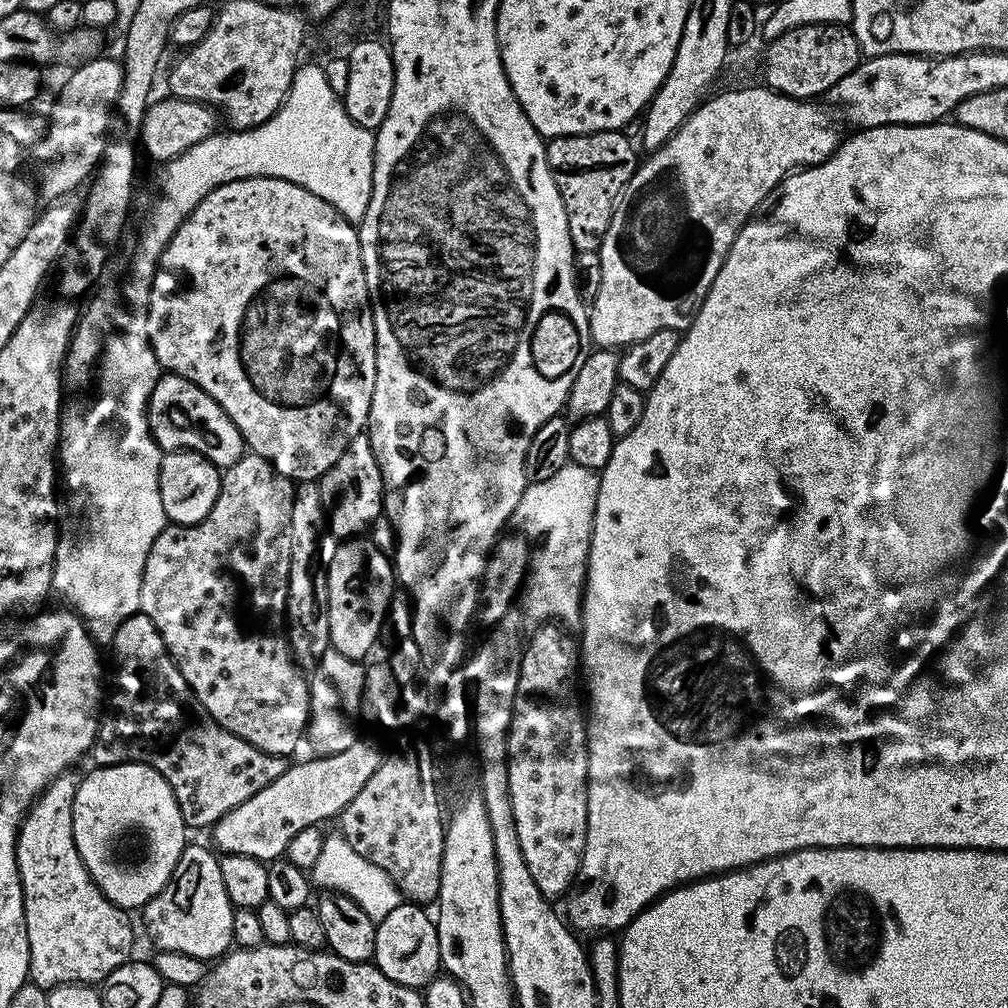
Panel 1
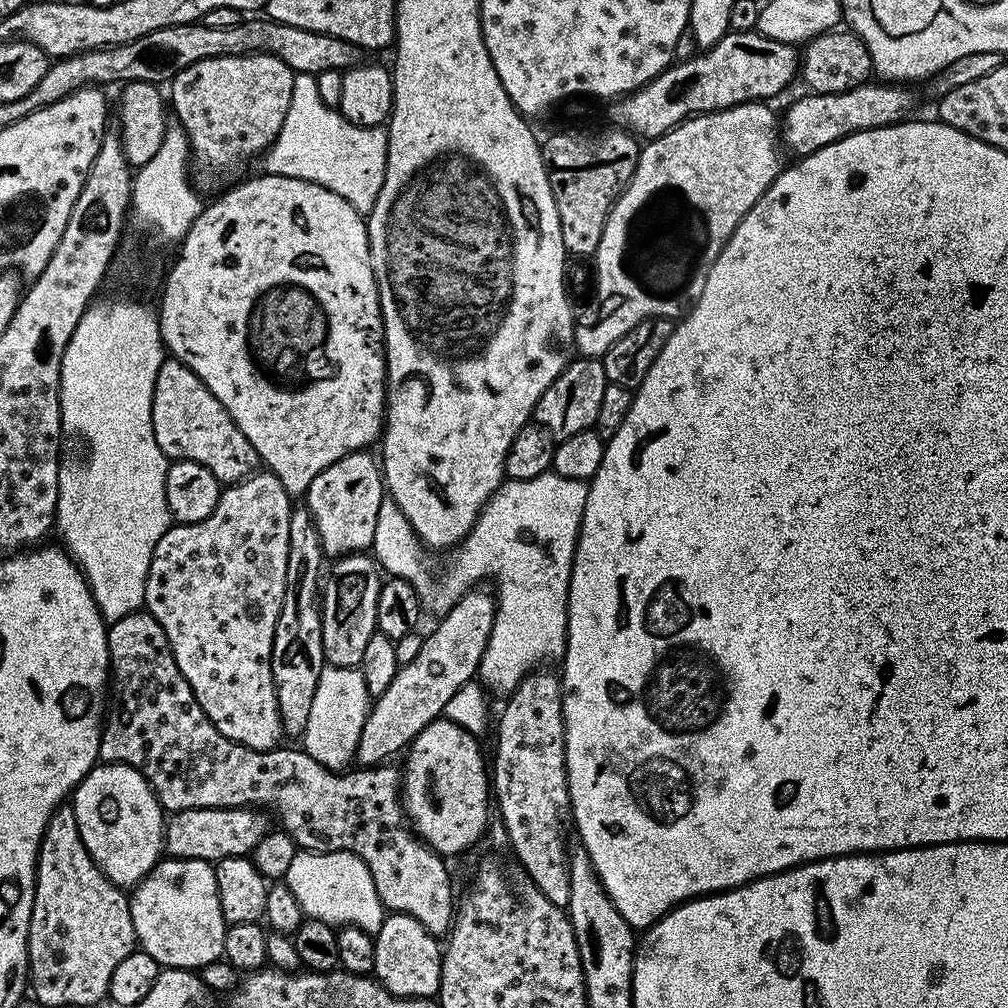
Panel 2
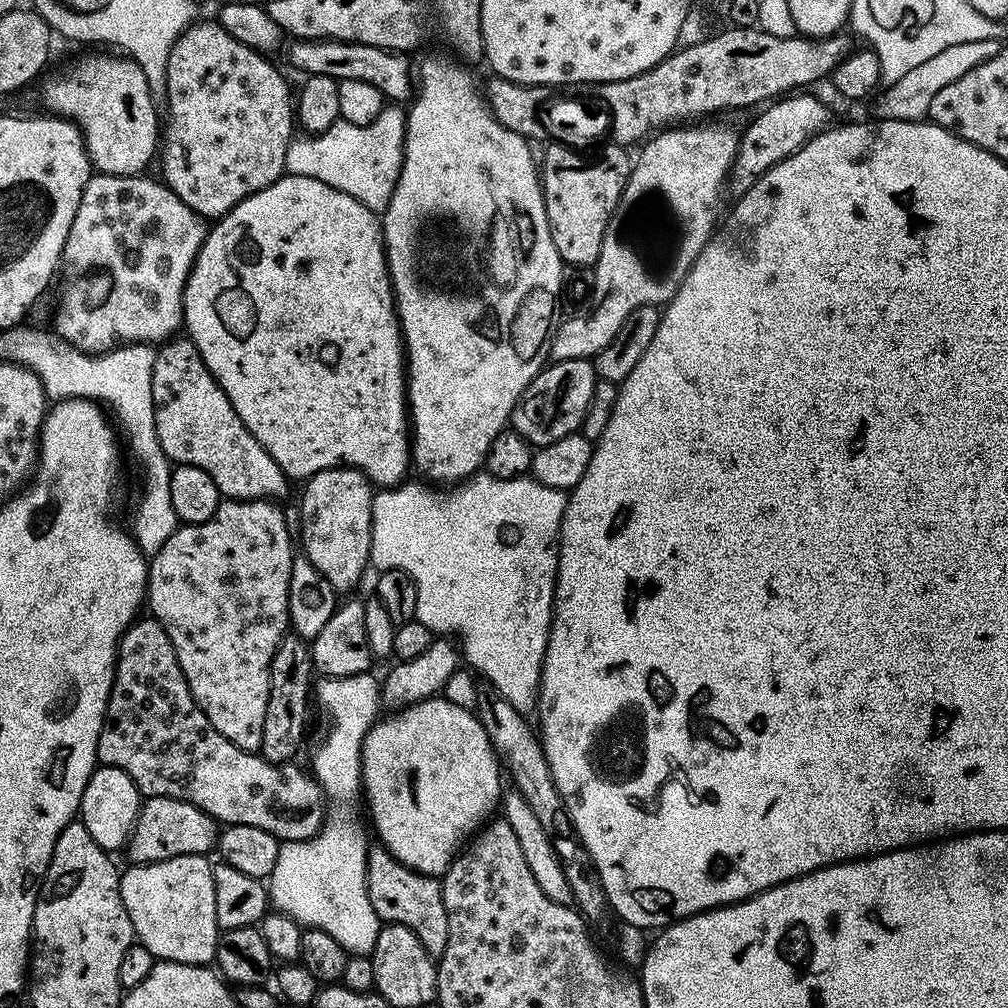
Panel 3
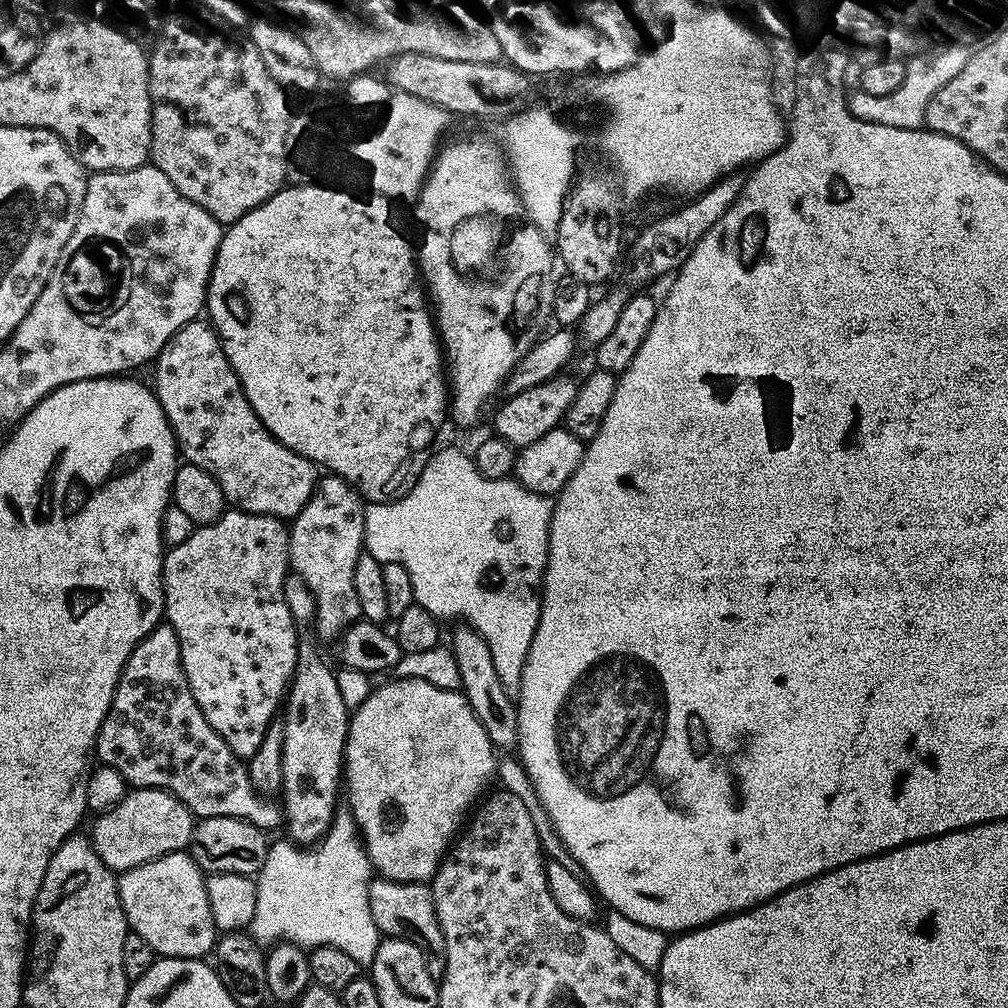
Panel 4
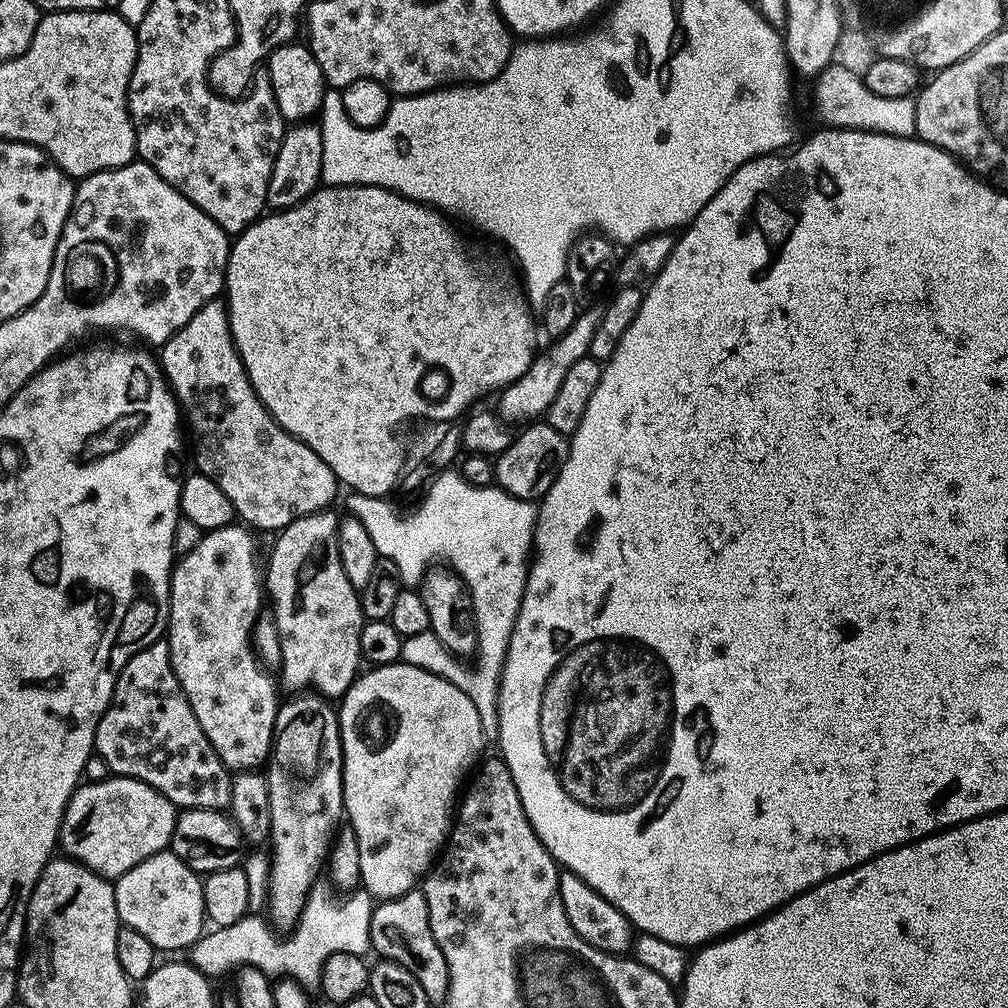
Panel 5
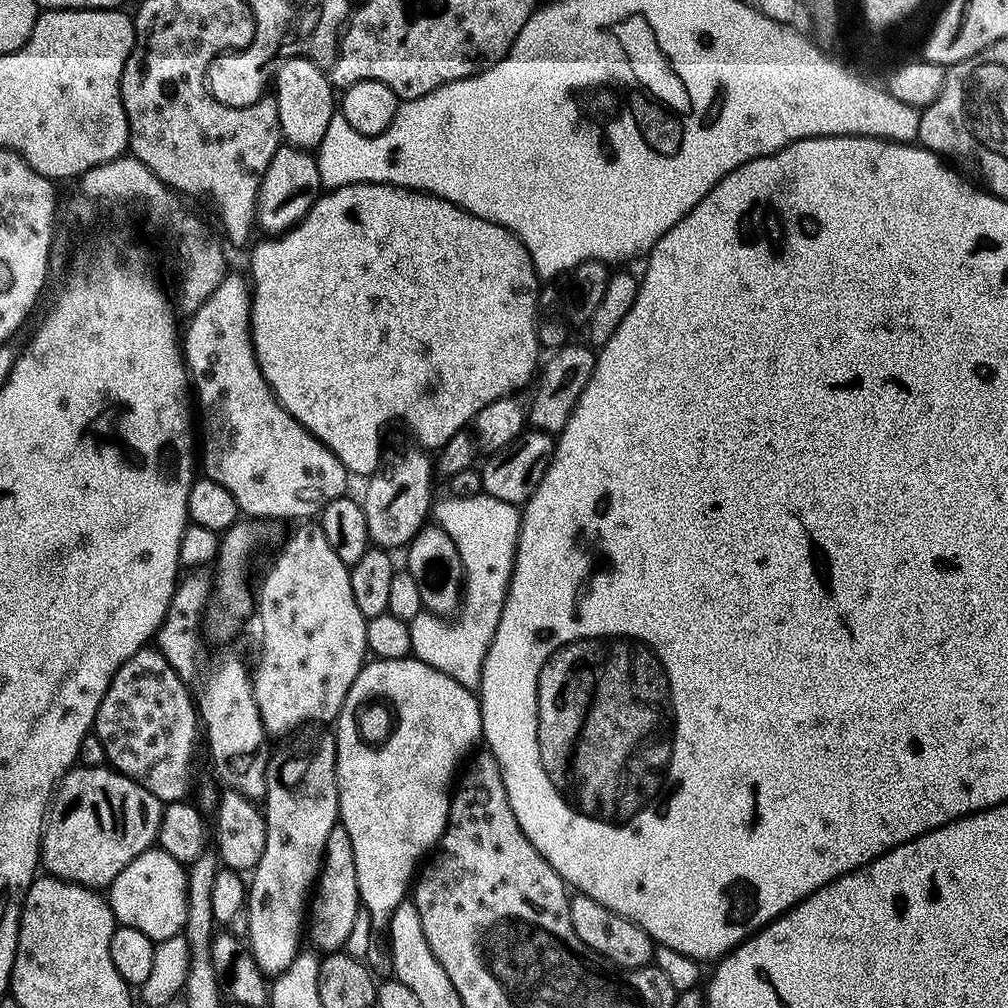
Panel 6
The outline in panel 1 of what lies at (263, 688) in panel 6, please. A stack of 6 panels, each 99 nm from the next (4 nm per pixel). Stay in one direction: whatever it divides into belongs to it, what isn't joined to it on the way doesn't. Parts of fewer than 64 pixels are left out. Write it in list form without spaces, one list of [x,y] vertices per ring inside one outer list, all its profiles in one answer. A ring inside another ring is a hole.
[[[367,435],[355,436],[346,446],[342,458],[338,458],[338,462],[334,462],[330,470],[326,470],[326,474],[320,477],[318,483],[324,507],[328,509],[328,527],[337,538],[359,537],[367,533],[364,531],[376,519],[381,519],[384,507],[384,483]]]

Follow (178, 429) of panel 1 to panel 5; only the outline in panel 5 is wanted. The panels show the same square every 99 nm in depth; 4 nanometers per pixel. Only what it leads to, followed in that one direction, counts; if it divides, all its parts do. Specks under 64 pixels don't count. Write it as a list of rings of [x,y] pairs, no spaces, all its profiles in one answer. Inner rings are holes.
[[[219,299],[211,300],[206,306],[202,306],[202,310],[198,310],[198,314],[194,314],[194,318],[190,318],[190,322],[186,322],[186,326],[182,326],[182,330],[178,330],[167,342],[159,345],[158,352],[160,352],[160,357],[158,356],[160,370],[164,374],[164,379],[168,381],[169,388],[172,389],[172,395],[175,396],[176,403],[180,405],[180,411],[183,419],[186,421],[187,431],[188,428],[192,431],[192,456],[196,459],[195,471],[199,475],[218,482],[218,486],[222,486],[222,494],[226,494],[226,498],[230,498],[230,502],[236,511],[236,516],[245,525],[251,526],[256,530],[265,528],[266,531],[272,532],[271,534],[276,534],[290,522],[294,522],[303,516],[308,516],[312,512],[323,512],[331,505],[328,503],[335,498],[336,488],[338,489],[338,481],[334,470],[330,470],[330,466],[326,466],[326,462],[322,462],[322,458],[318,458],[318,454],[314,454],[314,450],[310,450],[310,446],[306,446],[301,440],[294,438],[286,430],[282,430],[282,426],[278,426],[275,418],[268,413],[266,406],[258,398],[258,394],[246,374],[244,363],[238,354],[236,343],[230,330],[227,307]]]

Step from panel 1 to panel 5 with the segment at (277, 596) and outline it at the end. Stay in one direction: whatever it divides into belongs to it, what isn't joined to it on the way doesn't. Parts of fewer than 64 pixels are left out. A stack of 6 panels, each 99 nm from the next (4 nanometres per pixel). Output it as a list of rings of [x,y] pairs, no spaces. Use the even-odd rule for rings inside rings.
[[[240,522],[204,532],[198,546],[175,561],[168,599],[166,639],[172,669],[190,702],[190,710],[194,710],[194,718],[198,718],[198,726],[202,726],[202,734],[210,738],[210,746],[233,773],[259,769],[269,759],[278,707],[277,677],[260,665],[252,649],[252,627],[260,616],[260,603],[266,600],[266,580],[252,535],[253,529]]]

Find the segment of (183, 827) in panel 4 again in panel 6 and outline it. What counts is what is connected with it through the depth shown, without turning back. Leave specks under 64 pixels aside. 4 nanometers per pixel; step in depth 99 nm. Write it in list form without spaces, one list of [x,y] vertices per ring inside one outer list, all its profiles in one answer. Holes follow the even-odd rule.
[[[80,767],[60,779],[42,830],[40,864],[47,875],[104,890],[130,861],[157,843],[164,809],[150,790],[115,768]]]

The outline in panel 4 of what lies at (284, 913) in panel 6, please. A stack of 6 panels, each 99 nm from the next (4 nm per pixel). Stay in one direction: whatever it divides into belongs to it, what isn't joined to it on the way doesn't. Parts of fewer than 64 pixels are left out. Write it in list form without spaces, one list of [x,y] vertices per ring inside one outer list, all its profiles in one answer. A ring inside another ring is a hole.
[[[313,638],[297,639],[295,670],[290,678],[289,690],[284,702],[283,738],[283,786],[280,791],[282,797],[282,814],[287,837],[293,843],[301,846],[315,845],[328,832],[337,806],[338,782],[342,780],[344,747],[347,744],[348,722],[350,709],[338,690],[337,678],[320,656]]]

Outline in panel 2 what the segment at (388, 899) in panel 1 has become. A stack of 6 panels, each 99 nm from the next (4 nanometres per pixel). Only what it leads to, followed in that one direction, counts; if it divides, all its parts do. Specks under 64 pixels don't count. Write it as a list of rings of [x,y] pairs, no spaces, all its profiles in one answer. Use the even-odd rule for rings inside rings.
[[[297,851],[294,862],[290,862],[286,883],[294,898],[298,898],[298,906],[302,906],[305,917],[333,926],[360,928],[373,934],[384,924],[386,909],[378,898],[378,890],[374,890],[374,878],[370,878],[366,862],[353,852]]]

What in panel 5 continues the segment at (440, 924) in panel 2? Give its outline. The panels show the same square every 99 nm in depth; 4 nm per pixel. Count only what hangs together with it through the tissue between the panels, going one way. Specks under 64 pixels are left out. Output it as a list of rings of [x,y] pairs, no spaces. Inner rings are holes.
[[[167,639],[138,650],[122,666],[108,709],[96,727],[94,752],[104,759],[103,767],[109,773],[146,782],[177,809],[228,808],[233,773],[218,758],[210,738],[202,734],[194,710],[190,710],[172,669]],[[413,890],[398,898],[379,901],[372,909],[370,938],[371,951],[377,952],[377,957],[406,966],[406,970],[418,978],[418,986],[422,986],[429,1005],[443,1005],[447,1001],[450,970],[438,942],[434,942],[434,934],[430,930],[430,910],[423,891]]]

